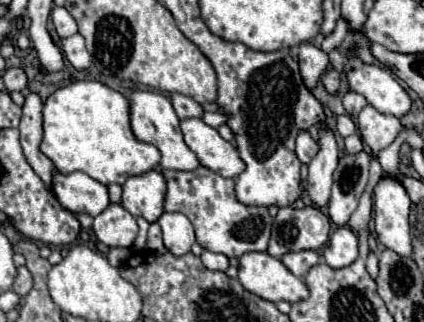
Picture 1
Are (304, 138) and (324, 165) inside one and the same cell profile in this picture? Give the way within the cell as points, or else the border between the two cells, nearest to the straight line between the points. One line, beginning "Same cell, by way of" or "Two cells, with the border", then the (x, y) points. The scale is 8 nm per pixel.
Two cells, with the border (308, 164), (310, 164), (310, 161), (316, 156), (316, 153), (318, 153), (319, 147), (317, 142)

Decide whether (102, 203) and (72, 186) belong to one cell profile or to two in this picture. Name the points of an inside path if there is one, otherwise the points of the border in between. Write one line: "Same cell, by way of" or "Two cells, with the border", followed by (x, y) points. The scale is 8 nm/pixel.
Same cell, by way of (95, 186)

